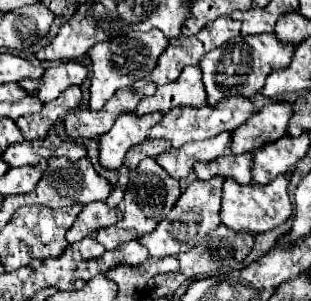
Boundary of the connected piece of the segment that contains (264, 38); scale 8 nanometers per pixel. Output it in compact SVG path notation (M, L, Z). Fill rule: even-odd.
M262 33L258 37L238 37L236 41L230 41L206 53L200 61L200 71L202 71L202 83L208 95L208 105L216 105L226 95L242 95L248 99L254 97L264 87L266 77L274 69L284 69L290 65L292 53L294 49L282 47L282 43L274 39L274 33Z

